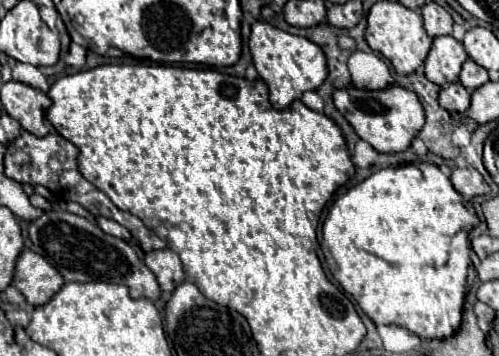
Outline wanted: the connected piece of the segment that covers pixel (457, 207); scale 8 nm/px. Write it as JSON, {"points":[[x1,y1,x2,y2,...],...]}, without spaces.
{"points":[[416,162,416,164,408,164,408,166,398,166,398,168,382,168,378,172,374,172,372,176,368,176,364,182,360,182,358,186,350,188,346,194,338,196,332,204,332,208,326,214,322,226,322,243,321,247,327,263,332,270,332,276,336,278,336,282,342,286,346,293,352,294,358,302,358,306,364,310,364,314,376,324,396,324,402,326,406,330,410,330,412,334,418,334,422,338,444,338,444,336,452,336,458,328,460,328,460,320,462,320,462,302,466,296,466,274,468,274,468,266,470,266,470,250,468,250,468,226,472,226,472,214,466,210,466,206,462,204,462,196,454,190,452,182,448,176,444,176,440,172,438,166,434,164,424,164,424,162]]}

